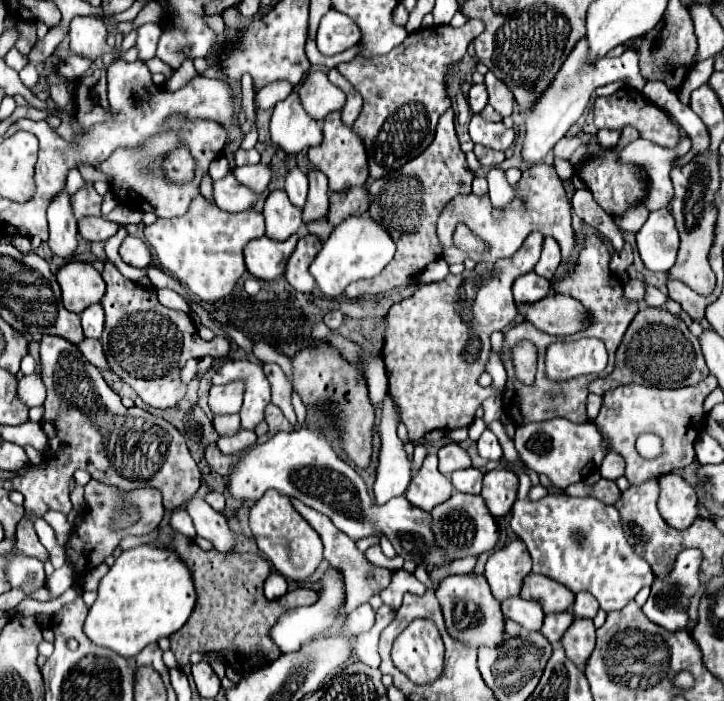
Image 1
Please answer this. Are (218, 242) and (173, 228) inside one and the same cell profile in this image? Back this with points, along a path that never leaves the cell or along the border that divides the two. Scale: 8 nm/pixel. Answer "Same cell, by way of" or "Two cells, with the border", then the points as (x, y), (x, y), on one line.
Same cell, by way of (197, 233)

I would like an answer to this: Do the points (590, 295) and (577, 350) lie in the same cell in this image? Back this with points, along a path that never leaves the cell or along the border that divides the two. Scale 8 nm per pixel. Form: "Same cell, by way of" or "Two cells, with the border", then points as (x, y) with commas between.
Two cells, with the border (579, 340), (583, 338), (596, 338), (602, 340), (605, 343), (608, 355)

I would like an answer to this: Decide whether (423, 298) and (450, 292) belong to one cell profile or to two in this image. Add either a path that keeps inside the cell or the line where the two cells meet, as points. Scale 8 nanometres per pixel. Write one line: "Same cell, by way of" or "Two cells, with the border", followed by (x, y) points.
Same cell, by way of (436, 294)

